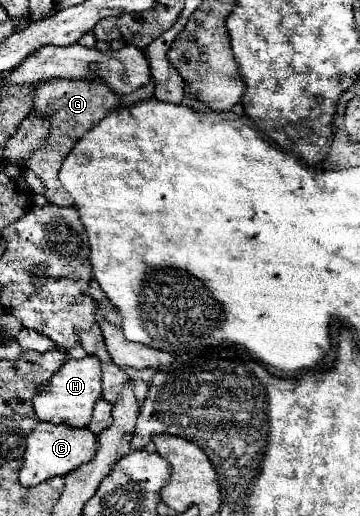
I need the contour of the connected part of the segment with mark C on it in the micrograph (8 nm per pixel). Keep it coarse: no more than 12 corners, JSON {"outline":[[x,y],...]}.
{"outline":[[40,421],[20,483],[34,487],[96,455],[88,427]]}

